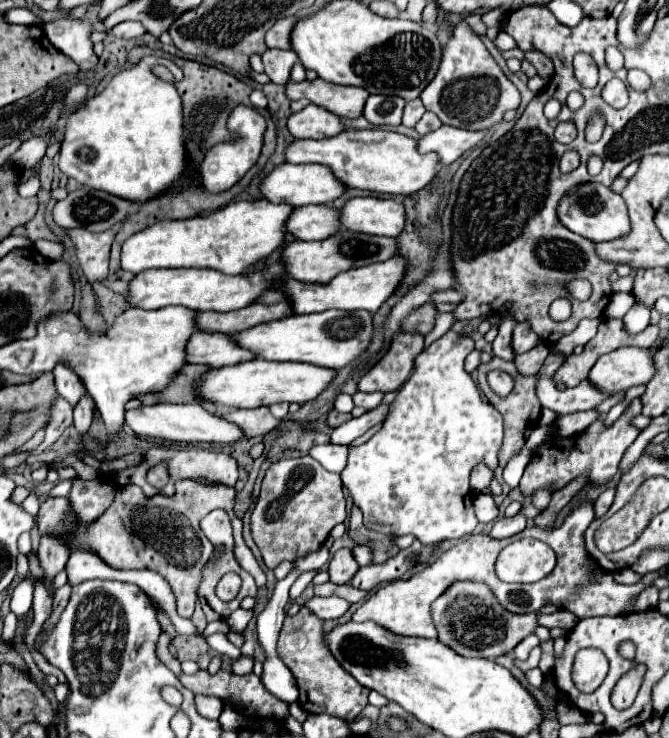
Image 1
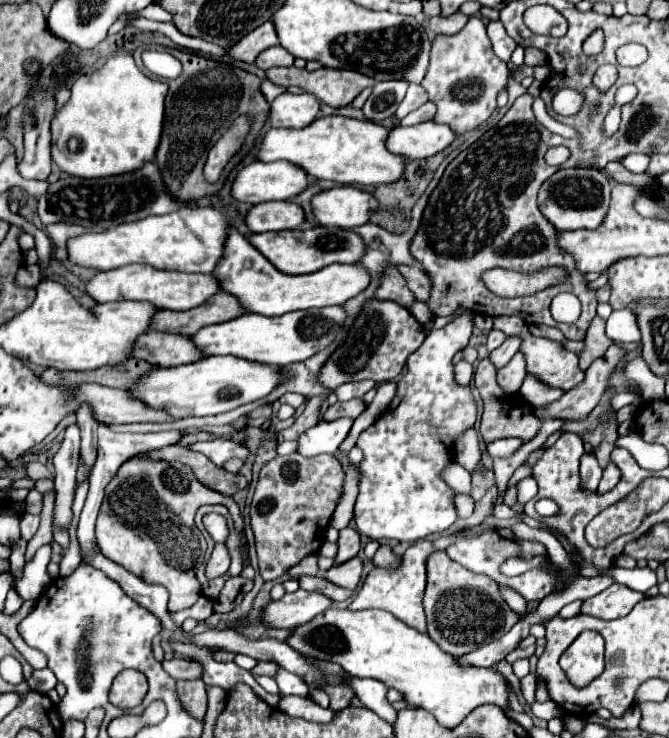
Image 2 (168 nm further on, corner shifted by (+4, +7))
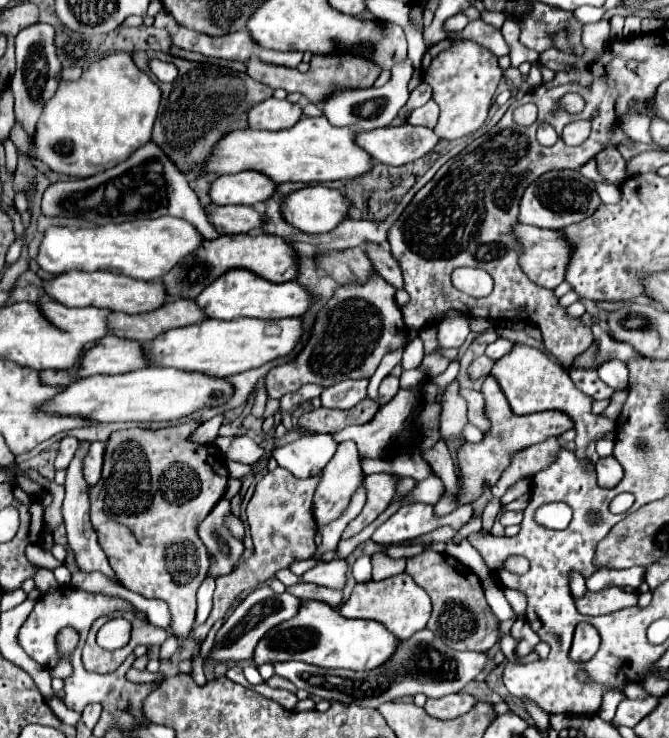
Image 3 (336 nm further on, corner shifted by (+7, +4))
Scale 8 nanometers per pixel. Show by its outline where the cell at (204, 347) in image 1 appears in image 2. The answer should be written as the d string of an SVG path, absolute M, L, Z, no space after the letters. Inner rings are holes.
M148 330L138 338L134 348L134 358L158 366L180 366L202 360L204 354L196 348L196 344L192 344L190 336Z

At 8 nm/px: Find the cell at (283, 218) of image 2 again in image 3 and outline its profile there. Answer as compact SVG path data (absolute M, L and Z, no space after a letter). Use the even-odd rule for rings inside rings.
M209 203L209 219L213 227L221 233L249 233L255 227L263 223L263 215L255 211L255 207L245 207L245 205L213 205Z

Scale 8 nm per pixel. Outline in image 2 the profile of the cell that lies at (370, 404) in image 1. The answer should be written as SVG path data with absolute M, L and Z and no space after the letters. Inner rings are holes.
M362 380L362 382L348 382L336 388L334 392L338 394L338 400L352 400L352 398L362 398L368 390L372 390L376 384L372 380Z

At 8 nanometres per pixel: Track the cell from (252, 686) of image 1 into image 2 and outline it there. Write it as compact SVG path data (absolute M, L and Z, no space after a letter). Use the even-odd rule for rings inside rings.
M172 658L164 660L164 670L176 678L176 680L200 680L204 674L204 668L200 662L190 660L190 658Z

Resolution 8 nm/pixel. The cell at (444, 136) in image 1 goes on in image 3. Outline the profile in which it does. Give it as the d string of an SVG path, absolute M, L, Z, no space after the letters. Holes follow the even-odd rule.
M403 123L389 125L385 129L361 131L355 135L355 141L371 155L373 163L405 165L429 153L437 145L439 137L429 127L413 127Z

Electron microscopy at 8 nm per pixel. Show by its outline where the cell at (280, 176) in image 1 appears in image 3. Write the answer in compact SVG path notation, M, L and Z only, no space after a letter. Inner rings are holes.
M257 171L221 175L209 187L215 205L255 205L275 193L275 183Z

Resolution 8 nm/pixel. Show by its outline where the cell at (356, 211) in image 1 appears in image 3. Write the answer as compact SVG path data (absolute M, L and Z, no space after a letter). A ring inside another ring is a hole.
M311 185L287 193L281 199L281 213L287 223L303 233L325 233L347 219L349 201L341 191Z

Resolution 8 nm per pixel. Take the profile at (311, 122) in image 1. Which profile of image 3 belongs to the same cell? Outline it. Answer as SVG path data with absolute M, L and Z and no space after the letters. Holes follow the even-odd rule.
M269 97L257 107L249 109L249 127L251 129L289 129L301 119L301 107L295 103L279 101L275 97Z

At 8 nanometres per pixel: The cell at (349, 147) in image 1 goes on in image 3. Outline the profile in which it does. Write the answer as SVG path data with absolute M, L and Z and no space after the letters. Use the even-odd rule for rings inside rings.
M301 117L297 125L283 131L231 131L213 147L209 163L205 163L205 175L227 175L239 171L259 171L275 183L301 181L301 183L325 183L325 181L349 181L367 173L371 157L353 143L355 131L349 127L333 127L325 117Z

